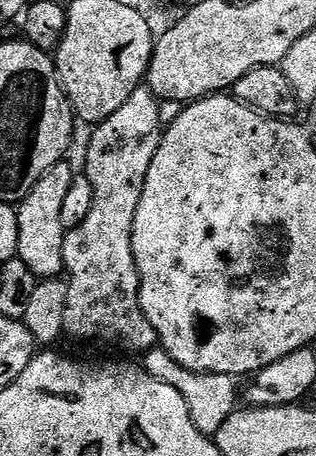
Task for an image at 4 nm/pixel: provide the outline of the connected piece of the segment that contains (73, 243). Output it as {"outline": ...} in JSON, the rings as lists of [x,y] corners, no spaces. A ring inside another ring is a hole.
{"outline":[[[141,86],[129,94],[129,102],[117,110],[108,120],[102,120],[94,129],[87,144],[87,168],[85,175],[93,186],[93,206],[81,226],[70,229],[65,235],[63,267],[66,272],[67,309],[64,333],[75,340],[92,340],[95,344],[116,344],[127,352],[145,354],[156,347],[157,337],[145,310],[139,301],[139,271],[133,254],[133,218],[137,214],[137,202],[145,190],[145,178],[149,174],[149,162],[161,146],[165,131],[165,119],[159,113],[161,102],[150,88]]]}

